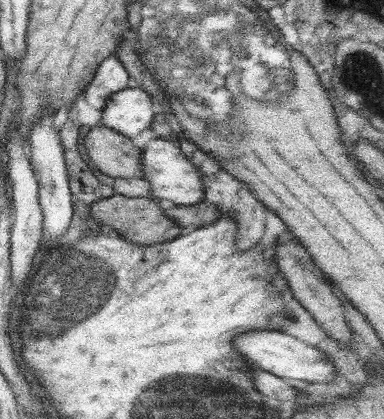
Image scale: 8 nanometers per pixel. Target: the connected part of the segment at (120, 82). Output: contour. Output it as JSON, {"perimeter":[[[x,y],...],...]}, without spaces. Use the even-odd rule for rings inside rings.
{"perimeter":[[[113,53],[95,67],[92,79],[82,94],[93,108],[101,110],[111,94],[126,87],[127,80],[129,75]]]}

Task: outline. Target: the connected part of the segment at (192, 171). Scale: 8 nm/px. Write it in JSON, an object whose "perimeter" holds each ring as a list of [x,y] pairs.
{"perimeter":[[[164,113],[152,116],[149,130],[155,134],[155,139],[148,140],[141,148],[139,157],[142,179],[149,184],[149,194],[153,201],[169,200],[177,206],[189,206],[198,203],[203,198],[203,187],[199,171],[190,160],[179,150],[177,137],[171,132]]]}

